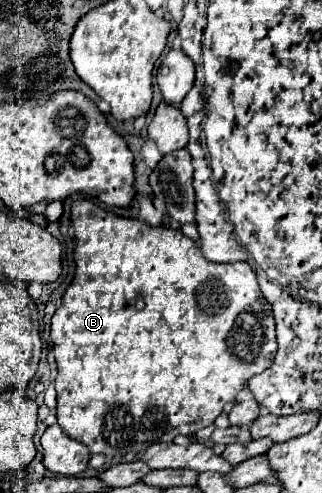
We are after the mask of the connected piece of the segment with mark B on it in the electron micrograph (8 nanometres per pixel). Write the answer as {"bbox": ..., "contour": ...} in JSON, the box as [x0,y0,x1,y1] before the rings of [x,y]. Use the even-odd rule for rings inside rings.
{"bbox":[51,200,277,458],"contour":[[[75,200],[71,206],[71,222],[75,228],[75,264],[77,272],[63,296],[63,304],[57,308],[51,320],[51,340],[55,350],[55,360],[59,374],[55,378],[57,390],[57,420],[59,426],[67,432],[69,438],[85,444],[91,454],[105,454],[111,458],[125,456],[129,452],[139,454],[145,452],[147,446],[155,442],[173,442],[179,434],[195,434],[197,430],[215,422],[215,418],[223,412],[225,404],[235,402],[235,396],[245,388],[247,380],[255,374],[261,374],[273,364],[277,342],[275,342],[275,320],[271,306],[263,300],[257,276],[247,262],[235,264],[213,264],[205,260],[201,248],[183,236],[179,230],[171,230],[169,226],[147,226],[139,220],[121,218],[113,212],[103,210],[91,200]]]}

